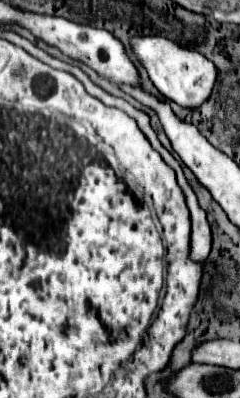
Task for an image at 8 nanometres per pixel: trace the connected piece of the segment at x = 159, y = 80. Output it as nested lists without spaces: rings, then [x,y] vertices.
[[[132,37],[130,39],[132,57],[146,69],[154,87],[170,101],[180,107],[196,107],[210,97],[216,81],[214,63],[210,63],[202,53],[182,49],[166,37]]]

